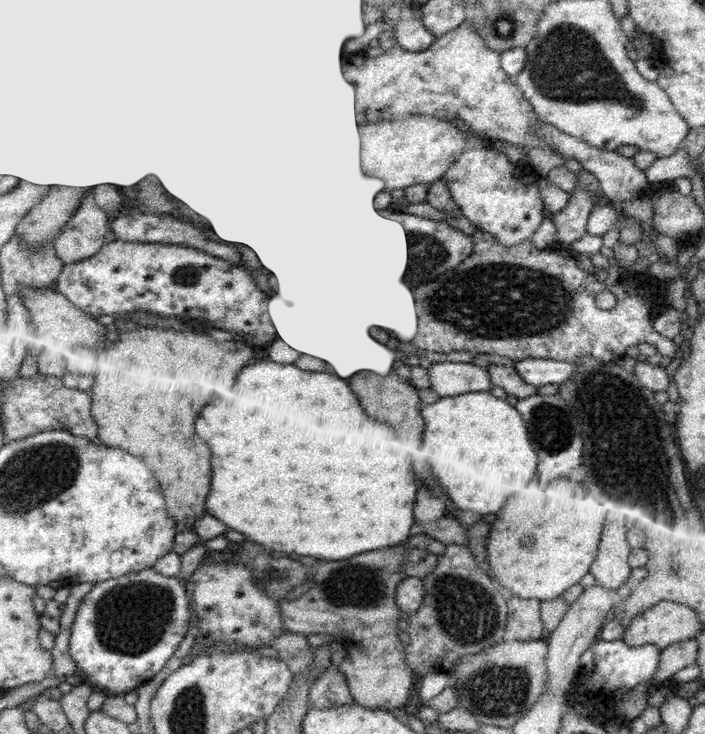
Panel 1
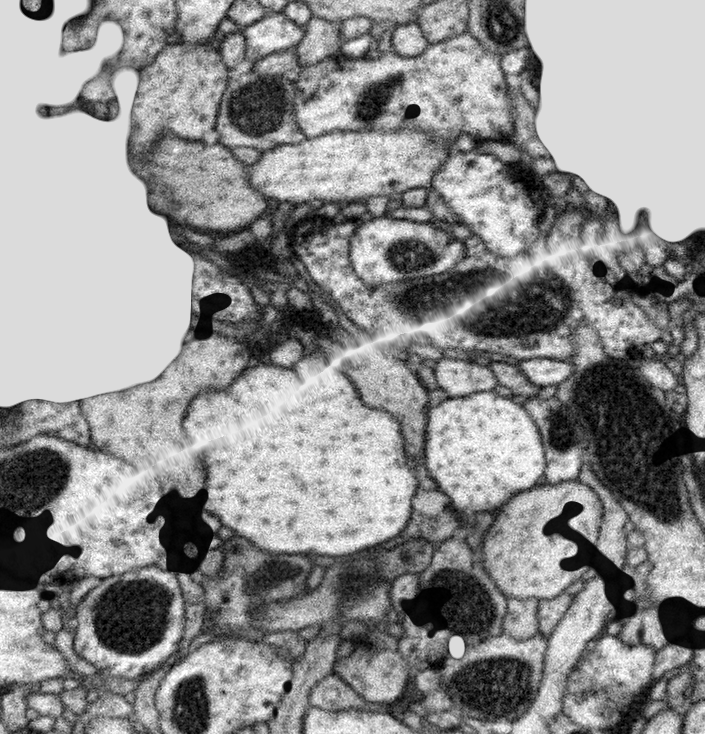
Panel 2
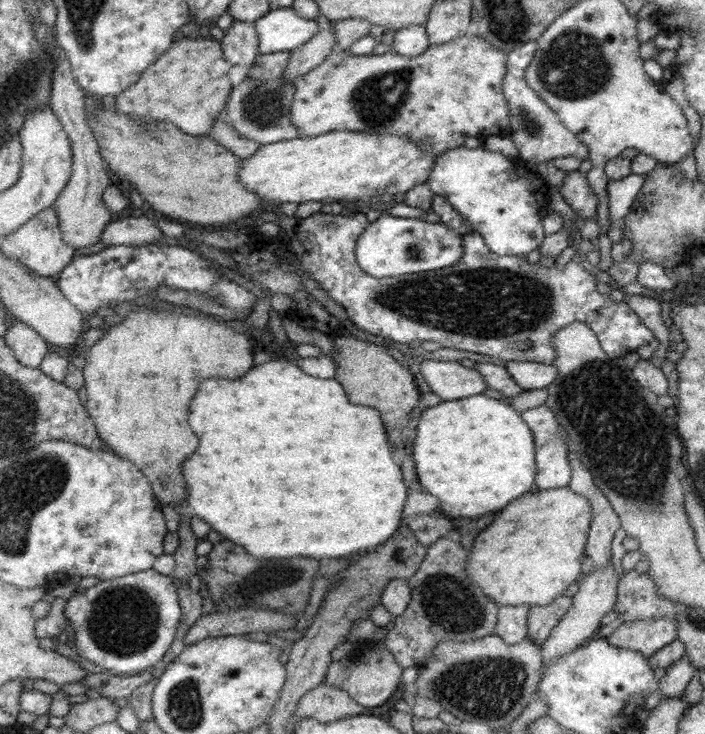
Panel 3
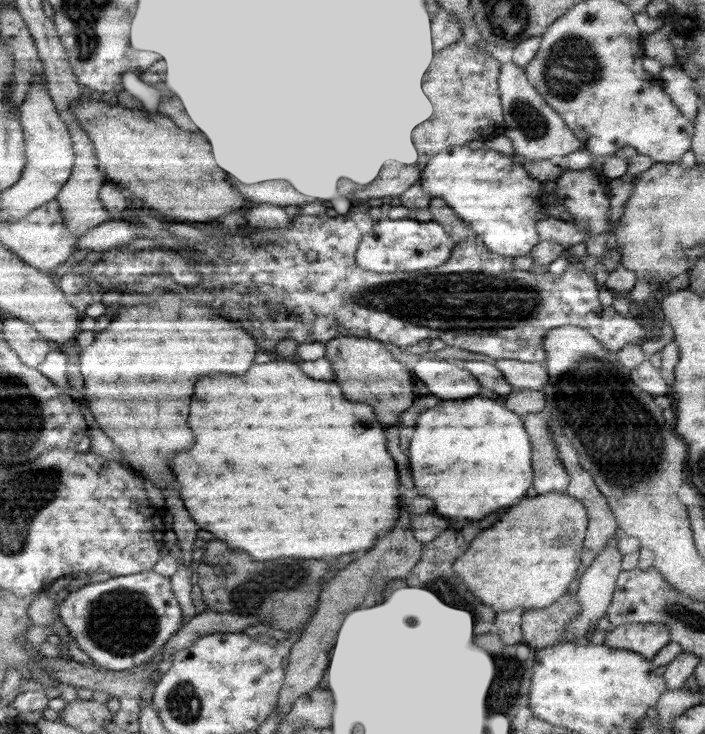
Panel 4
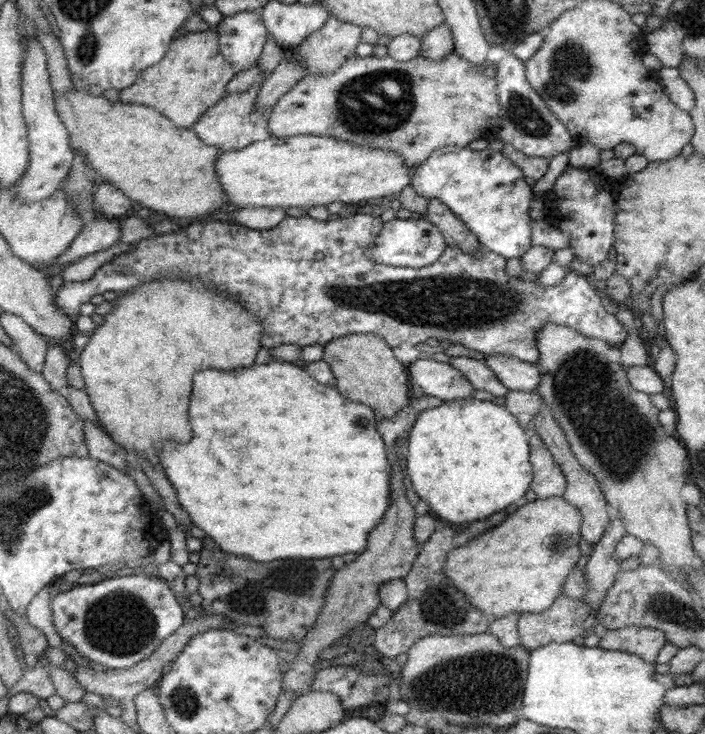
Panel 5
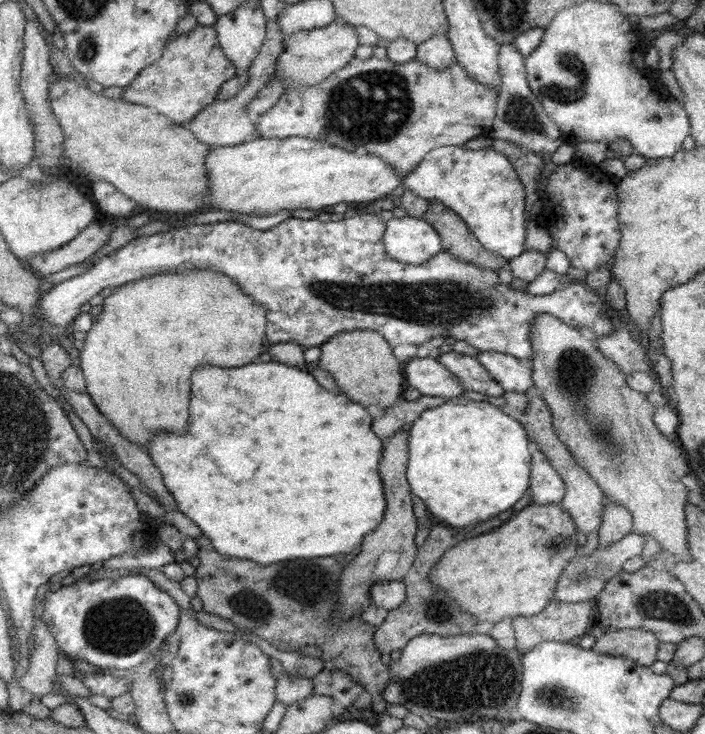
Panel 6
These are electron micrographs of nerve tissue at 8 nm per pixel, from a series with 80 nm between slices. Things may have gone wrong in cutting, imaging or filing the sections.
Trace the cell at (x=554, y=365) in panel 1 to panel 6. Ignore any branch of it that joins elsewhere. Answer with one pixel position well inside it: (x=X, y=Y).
(x=513, y=375)

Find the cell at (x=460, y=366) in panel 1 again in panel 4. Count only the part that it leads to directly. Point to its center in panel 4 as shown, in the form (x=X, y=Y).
(x=449, y=383)

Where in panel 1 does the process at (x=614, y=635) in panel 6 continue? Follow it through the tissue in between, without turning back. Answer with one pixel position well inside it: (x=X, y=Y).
(x=668, y=622)

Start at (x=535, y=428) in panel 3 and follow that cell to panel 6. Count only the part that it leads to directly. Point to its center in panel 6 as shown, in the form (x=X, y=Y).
(x=545, y=487)

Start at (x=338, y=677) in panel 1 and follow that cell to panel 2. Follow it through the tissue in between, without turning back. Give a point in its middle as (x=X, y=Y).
(x=333, y=693)

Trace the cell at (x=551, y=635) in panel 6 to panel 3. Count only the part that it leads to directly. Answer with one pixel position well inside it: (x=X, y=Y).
(x=540, y=620)

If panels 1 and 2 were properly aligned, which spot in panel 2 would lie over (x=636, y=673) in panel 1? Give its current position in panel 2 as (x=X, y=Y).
(x=637, y=669)

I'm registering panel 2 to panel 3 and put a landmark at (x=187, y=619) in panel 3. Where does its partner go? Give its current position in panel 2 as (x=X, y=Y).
(x=193, y=616)

